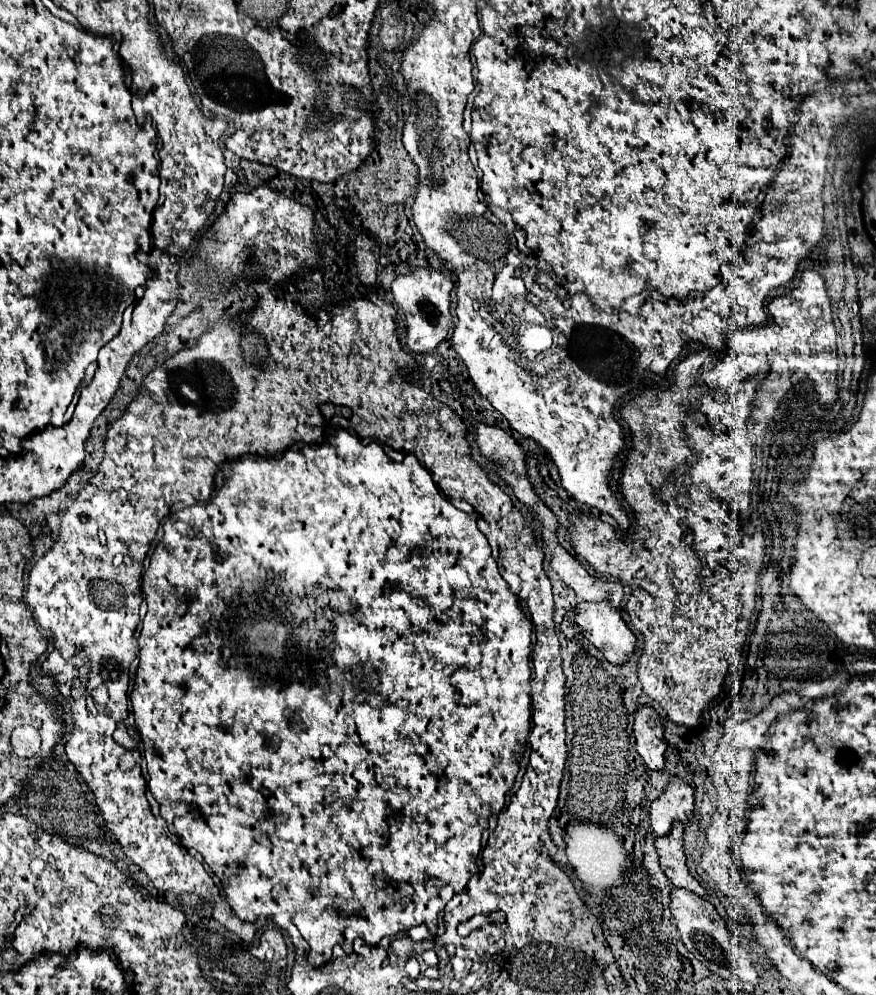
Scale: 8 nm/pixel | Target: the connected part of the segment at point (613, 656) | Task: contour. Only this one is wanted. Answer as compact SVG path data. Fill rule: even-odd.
M578 602L576 624L612 664L626 662L634 652L636 636L610 602Z

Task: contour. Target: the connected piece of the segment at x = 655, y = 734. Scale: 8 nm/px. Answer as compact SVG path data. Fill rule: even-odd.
M648 704L640 706L634 714L634 736L636 736L636 750L644 758L646 766L652 770L664 768L664 726L660 716Z

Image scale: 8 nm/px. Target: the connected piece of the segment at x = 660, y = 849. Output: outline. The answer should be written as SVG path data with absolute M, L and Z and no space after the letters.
M674 820L674 822L672 822L672 828L670 828L670 834L654 840L660 868L664 870L666 878L668 878L674 886L686 888L686 890L690 890L690 892L694 892L694 894L698 894L698 896L704 896L706 890L704 890L704 888L696 882L696 878L688 872L682 836L684 836L684 824L678 822L678 820Z

